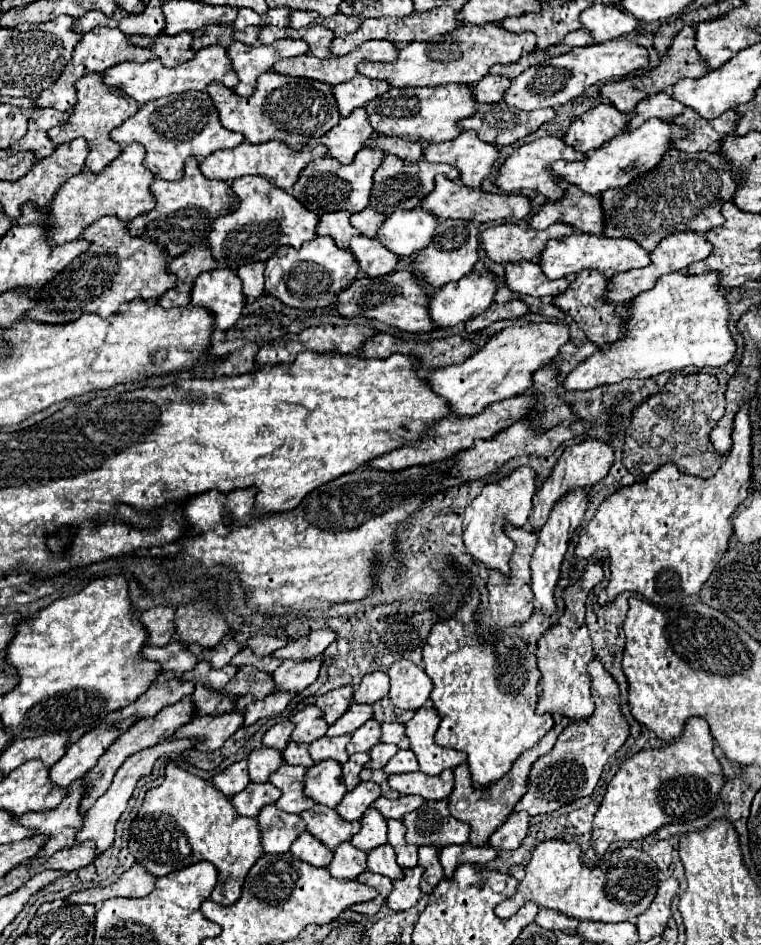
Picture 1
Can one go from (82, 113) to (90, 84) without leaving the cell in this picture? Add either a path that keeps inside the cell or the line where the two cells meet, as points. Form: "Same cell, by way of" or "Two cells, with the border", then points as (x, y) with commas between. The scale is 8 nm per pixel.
Same cell, by way of (89, 101)

